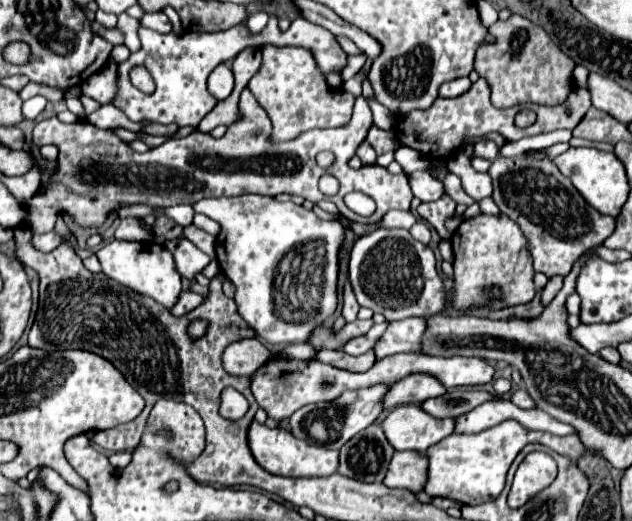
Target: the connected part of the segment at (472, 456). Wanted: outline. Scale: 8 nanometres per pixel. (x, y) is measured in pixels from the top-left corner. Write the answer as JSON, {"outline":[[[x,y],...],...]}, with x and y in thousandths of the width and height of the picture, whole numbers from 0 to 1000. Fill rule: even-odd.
{"outline":[[[801,806],[794,814],[785,814],[772,825],[763,825],[756,833],[715,833],[693,848],[690,856],[677,860],[677,925],[674,925],[674,944],[680,952],[696,952],[696,956],[712,956],[728,967],[766,967],[775,964],[778,956],[788,956],[791,944],[797,940],[801,929],[801,906],[816,879],[816,871],[839,848],[854,848],[877,868],[896,875],[905,883],[905,891],[915,891],[915,883],[924,871],[949,871],[946,864],[930,864],[915,837],[877,837],[867,829],[842,829],[826,821],[813,806]]]}

